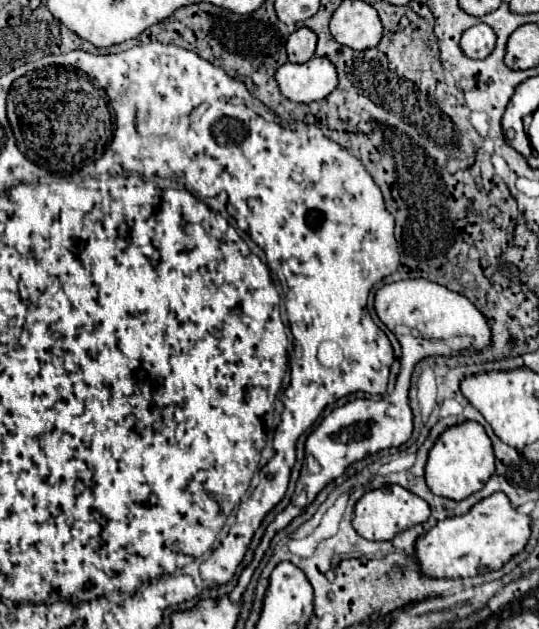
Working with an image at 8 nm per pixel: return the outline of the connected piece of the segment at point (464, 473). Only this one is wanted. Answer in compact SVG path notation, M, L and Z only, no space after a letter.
M465 422L445 430L439 436L439 440L429 452L429 460L425 466L425 480L433 494L459 502L479 492L493 472L495 472L495 456L489 436L485 434L481 424Z

